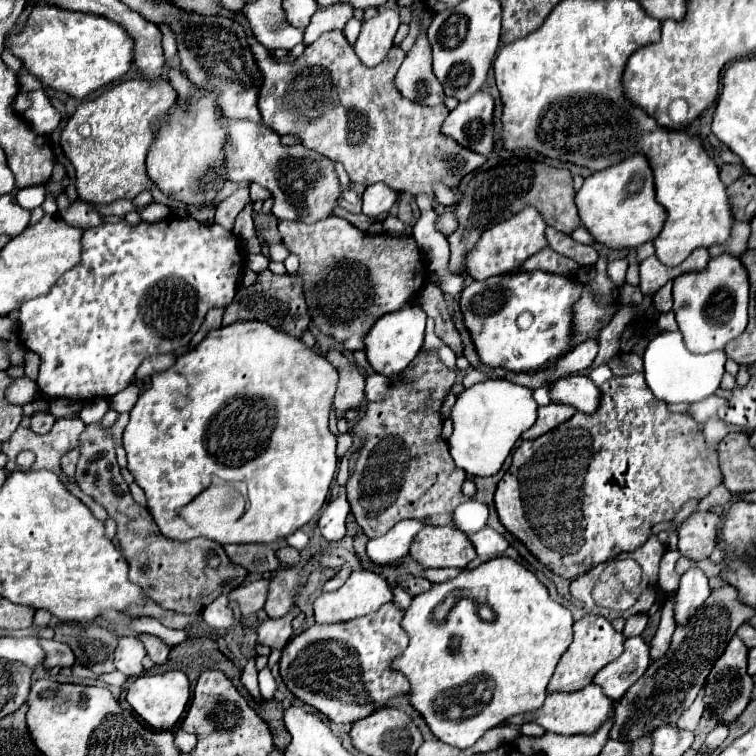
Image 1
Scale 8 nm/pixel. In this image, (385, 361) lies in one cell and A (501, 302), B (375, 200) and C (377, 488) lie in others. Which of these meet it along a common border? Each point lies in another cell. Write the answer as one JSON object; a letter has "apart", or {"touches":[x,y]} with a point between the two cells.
{"A":"apart","B":"apart","C":{"touches":[412,361]}}

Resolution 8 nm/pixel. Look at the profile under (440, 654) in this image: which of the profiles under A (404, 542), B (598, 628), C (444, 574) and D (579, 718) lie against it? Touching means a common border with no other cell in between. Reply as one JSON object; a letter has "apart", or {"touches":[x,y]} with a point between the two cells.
{"A":"apart","B":{"touches":[561,656]},"C":{"touches":[449,579]},"D":{"touches":[527,711]}}

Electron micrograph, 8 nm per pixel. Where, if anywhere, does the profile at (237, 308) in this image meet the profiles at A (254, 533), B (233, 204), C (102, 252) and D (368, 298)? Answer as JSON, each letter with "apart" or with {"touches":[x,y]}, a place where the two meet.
{"A":{"touches":[266,324]},"B":"apart","C":{"touches":[234,298]},"D":{"touches":[303,296]}}

